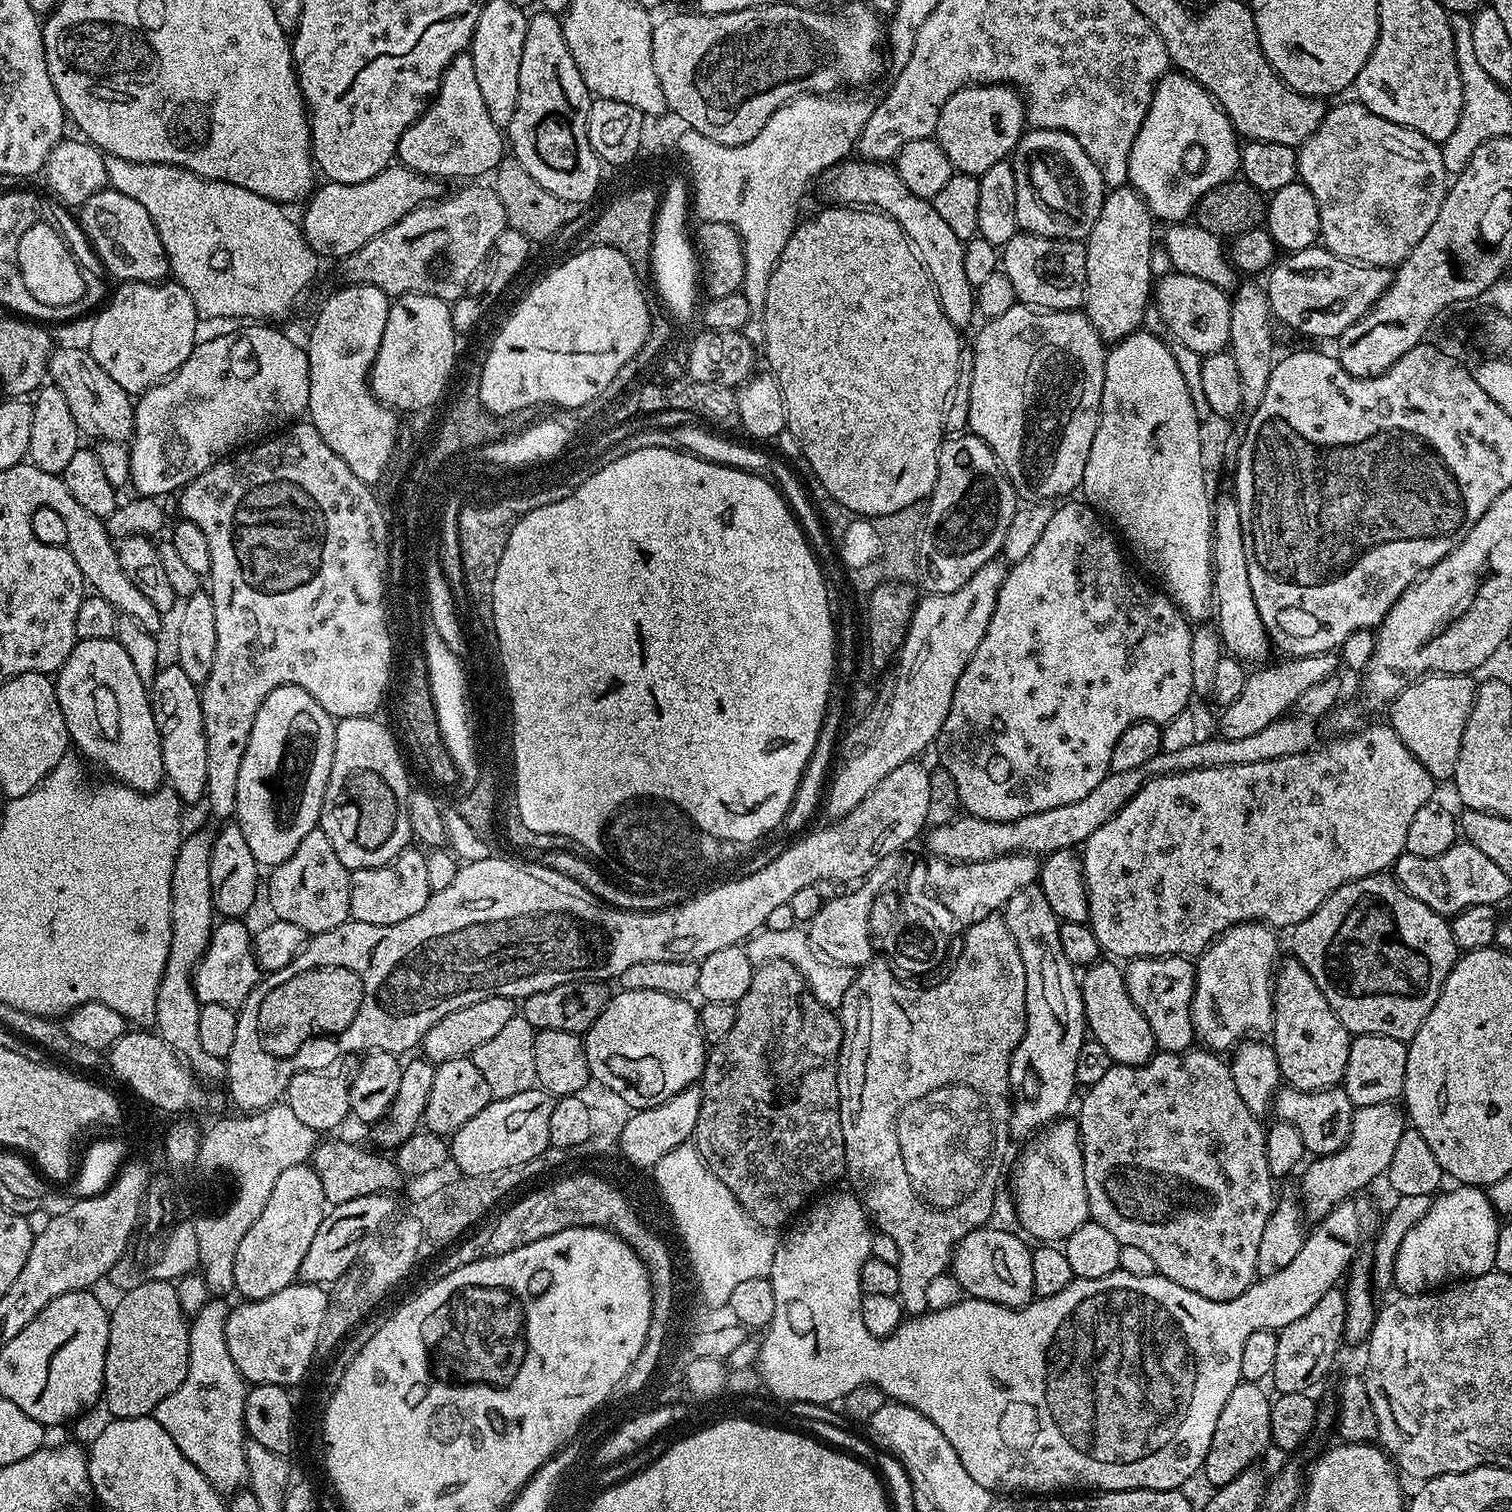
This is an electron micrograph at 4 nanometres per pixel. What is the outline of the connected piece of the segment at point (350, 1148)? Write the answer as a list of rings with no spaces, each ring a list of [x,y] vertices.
[[[328,1138],[323,1142],[317,1143],[312,1151],[310,1163],[313,1170],[318,1174],[318,1178],[322,1178],[322,1190],[324,1191],[325,1201],[329,1205],[341,1204],[342,1202],[350,1202],[354,1198],[362,1198],[363,1196],[379,1196],[381,1194],[396,1194],[400,1187],[406,1183],[406,1177],[401,1172],[400,1167],[396,1165],[395,1159],[384,1156],[375,1156],[372,1152],[367,1152],[364,1148],[359,1148],[356,1144],[347,1144],[344,1140],[332,1140],[336,1138]]]

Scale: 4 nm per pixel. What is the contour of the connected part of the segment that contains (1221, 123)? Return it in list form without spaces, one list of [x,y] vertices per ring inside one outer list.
[[[1169,70],[1161,76],[1160,81],[1156,84],[1156,89],[1150,102],[1150,110],[1138,130],[1138,138],[1134,138],[1134,146],[1130,146],[1130,166],[1128,167],[1128,184],[1139,192],[1140,197],[1144,199],[1144,204],[1149,212],[1157,221],[1170,220],[1168,222],[1184,222],[1193,215],[1197,202],[1205,196],[1212,188],[1217,188],[1219,184],[1226,184],[1240,172],[1240,149],[1241,141],[1238,139],[1236,127],[1230,122],[1230,118],[1220,108],[1219,104],[1208,91],[1179,70]]]

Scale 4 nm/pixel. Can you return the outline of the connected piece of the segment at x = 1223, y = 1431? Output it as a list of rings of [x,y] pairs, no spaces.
[[[1242,1382],[1230,1390],[1222,1414],[1218,1414],[1218,1426],[1214,1426],[1214,1438],[1210,1438],[1210,1450],[1204,1459],[1202,1476],[1219,1486],[1238,1478],[1247,1468],[1253,1467],[1256,1460],[1272,1444],[1270,1434],[1270,1410],[1272,1400],[1263,1392],[1260,1384]]]

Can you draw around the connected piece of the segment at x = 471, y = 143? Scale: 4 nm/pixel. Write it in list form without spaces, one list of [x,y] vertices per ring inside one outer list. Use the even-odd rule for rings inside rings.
[[[471,55],[455,56],[440,81],[440,88],[428,107],[421,112],[411,126],[400,136],[396,144],[396,156],[403,167],[410,168],[421,176],[484,176],[495,173],[506,156],[506,140],[501,125],[490,118],[486,102],[482,102],[482,90],[478,90],[478,73]]]

